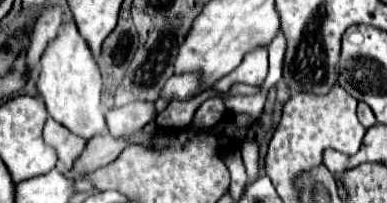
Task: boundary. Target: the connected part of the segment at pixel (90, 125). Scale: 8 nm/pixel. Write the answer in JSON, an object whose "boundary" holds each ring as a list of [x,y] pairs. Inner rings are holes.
{"boundary":[[[75,21],[61,25],[55,39],[51,39],[41,55],[41,73],[37,81],[37,91],[41,93],[49,115],[65,125],[75,135],[89,141],[93,135],[103,135],[107,131],[105,117],[101,113],[101,73],[91,55],[91,49],[83,35],[79,33]]]}

